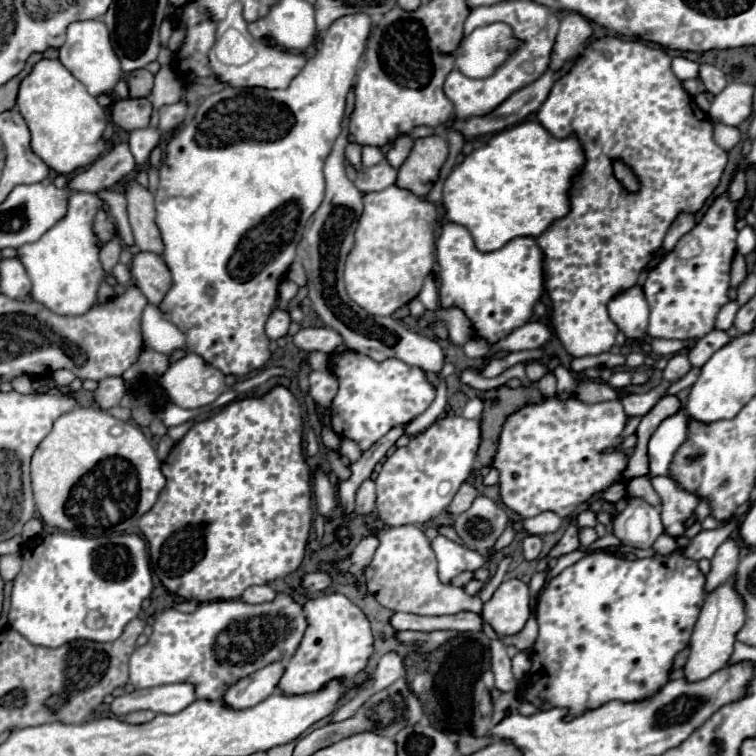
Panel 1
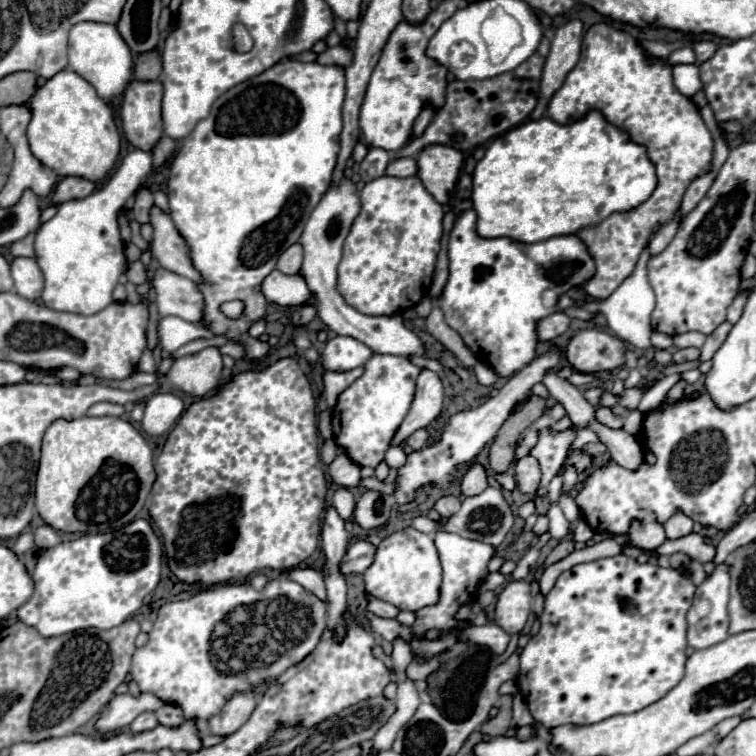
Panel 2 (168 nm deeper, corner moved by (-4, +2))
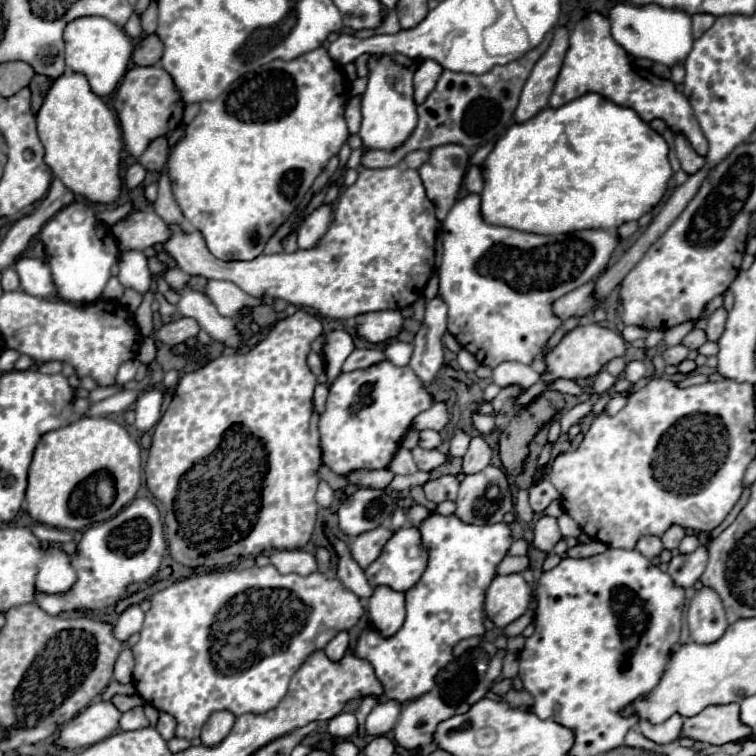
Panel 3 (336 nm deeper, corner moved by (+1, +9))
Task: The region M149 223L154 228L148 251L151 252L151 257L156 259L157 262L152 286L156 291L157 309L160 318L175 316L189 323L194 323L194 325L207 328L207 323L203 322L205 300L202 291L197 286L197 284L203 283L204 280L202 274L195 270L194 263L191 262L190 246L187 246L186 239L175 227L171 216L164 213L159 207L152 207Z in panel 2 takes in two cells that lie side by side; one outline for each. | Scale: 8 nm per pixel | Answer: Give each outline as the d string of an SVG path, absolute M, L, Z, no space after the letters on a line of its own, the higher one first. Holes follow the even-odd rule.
M154 206L149 223L154 228L154 234L148 251L156 259L157 267L173 271L196 284L203 283L202 274L195 270L191 262L190 246L187 246L186 239L175 227L171 216Z
M156 267L152 282L160 318L175 316L194 325L207 328L203 322L205 300L194 281L176 275L173 271Z

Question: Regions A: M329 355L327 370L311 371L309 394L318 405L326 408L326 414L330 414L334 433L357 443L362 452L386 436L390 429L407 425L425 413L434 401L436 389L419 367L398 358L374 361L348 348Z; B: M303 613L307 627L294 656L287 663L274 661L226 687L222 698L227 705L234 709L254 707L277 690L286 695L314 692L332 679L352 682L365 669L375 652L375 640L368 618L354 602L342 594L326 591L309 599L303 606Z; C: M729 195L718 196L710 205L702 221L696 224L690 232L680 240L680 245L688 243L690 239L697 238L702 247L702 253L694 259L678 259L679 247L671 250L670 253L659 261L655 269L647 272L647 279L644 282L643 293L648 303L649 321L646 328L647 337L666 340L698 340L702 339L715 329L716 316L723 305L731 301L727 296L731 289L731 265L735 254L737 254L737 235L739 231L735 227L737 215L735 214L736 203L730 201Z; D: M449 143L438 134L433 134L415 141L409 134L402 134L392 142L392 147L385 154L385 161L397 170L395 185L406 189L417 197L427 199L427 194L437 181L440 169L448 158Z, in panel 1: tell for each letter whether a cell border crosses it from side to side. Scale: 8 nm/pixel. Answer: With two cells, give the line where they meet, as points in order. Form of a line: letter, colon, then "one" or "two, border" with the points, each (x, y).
A: two, border (327, 370), (337, 380), (337, 391), (328, 407), (329, 413)
B: two, border (286, 663), (277, 683), (279, 689)
C: one
D: two, border (413, 140), (407, 157), (397, 170)

